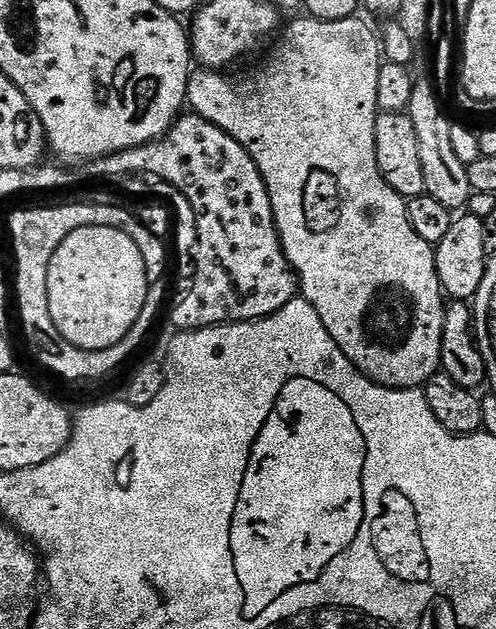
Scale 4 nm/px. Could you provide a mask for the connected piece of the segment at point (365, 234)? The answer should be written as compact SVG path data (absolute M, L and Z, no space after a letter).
M302 17L303 19L295 19L287 27L287 32L283 35L283 40L279 43L279 48L271 55L271 60L264 65L260 71L255 71L252 75L227 75L231 73L220 73L215 69L203 69L192 74L191 80L187 83L187 103L192 107L194 114L200 115L202 119L208 119L213 125L217 125L223 131L228 131L232 137L240 143L247 152L253 157L253 161L257 165L257 169L261 173L261 177L267 186L267 192L271 198L273 205L273 217L275 218L275 227L279 230L279 240L283 246L283 252L291 265L292 271L297 273L297 283L301 288L302 298L308 299L313 305L313 309L317 309L317 313L321 317L321 321L325 325L325 329L329 329L329 337L333 337L333 341L337 341L337 345L345 353L345 357L349 357L352 365L367 376L368 379L377 381L386 387L395 387L396 389L416 389L422 388L432 379L434 375L440 374L441 371L441 337L443 336L443 312L445 310L445 292L443 286L439 283L439 274L437 273L437 265L435 264L435 247L430 243L421 241L421 237L417 237L417 233L413 229L413 225L409 225L409 217L407 216L407 204L404 196L397 194L386 181L383 180L382 173L379 172L379 161L377 159L377 149L375 148L375 130L377 129L377 121L380 117L379 101L377 99L377 79L379 77L379 69L381 66L381 39L378 34L376 36L371 32L371 27L367 23L362 23L359 17L342 19L341 21L325 21L324 19L313 19L310 17Z

